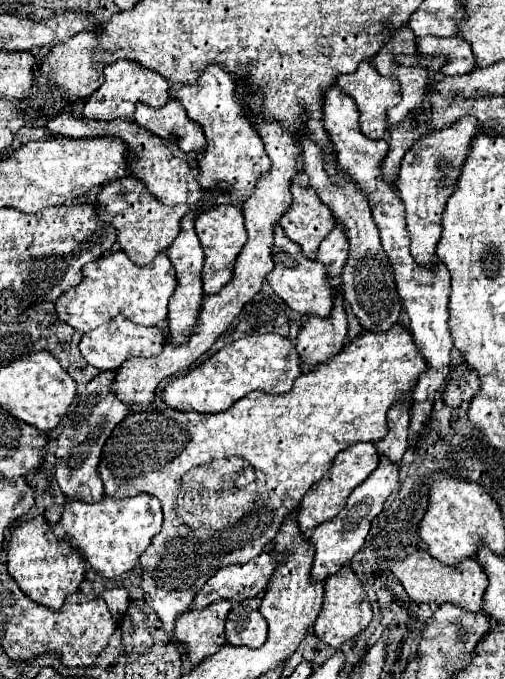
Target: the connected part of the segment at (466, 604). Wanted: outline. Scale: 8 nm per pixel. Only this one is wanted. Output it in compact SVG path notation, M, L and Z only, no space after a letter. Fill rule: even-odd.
M414 551L408 559L392 563L390 569L400 579L406 593L410 595L410 599L416 603L438 603L438 605L452 603L452 605L458 605L472 613L482 611L488 577L476 559L466 559L458 565L448 567L448 565L442 565L440 561L436 561L434 557L430 557L430 553L426 553L426 551Z

